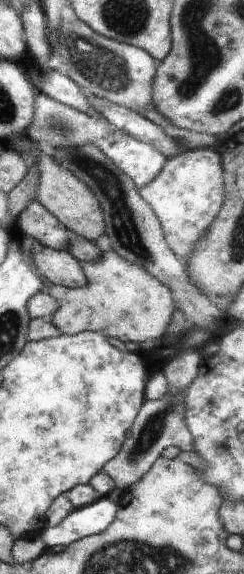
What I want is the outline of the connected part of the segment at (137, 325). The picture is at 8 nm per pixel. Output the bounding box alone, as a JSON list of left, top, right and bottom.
[41,250,176,346]

